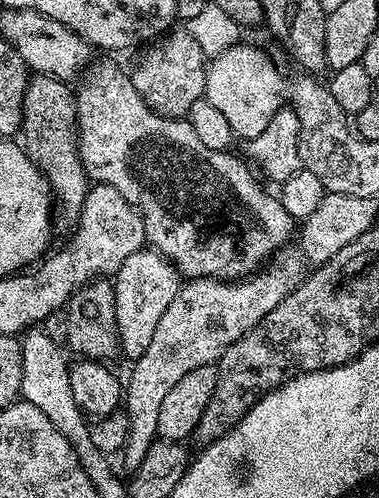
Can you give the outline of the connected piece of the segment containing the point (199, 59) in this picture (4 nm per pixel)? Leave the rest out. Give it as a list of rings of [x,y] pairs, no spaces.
[[[174,28],[157,37],[135,53],[128,73],[134,88],[155,112],[169,118],[185,117],[194,104],[203,97],[207,57],[200,40],[185,28]]]

